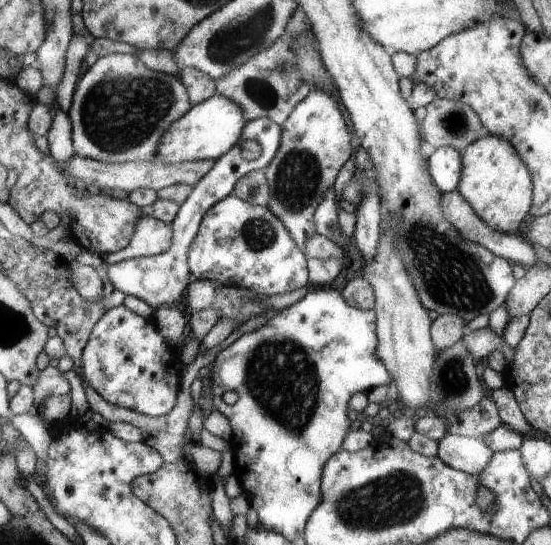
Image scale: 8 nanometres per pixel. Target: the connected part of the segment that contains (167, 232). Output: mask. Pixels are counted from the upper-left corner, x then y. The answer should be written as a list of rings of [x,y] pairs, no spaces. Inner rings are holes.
[[[146,212],[136,225],[131,245],[114,254],[108,254],[103,259],[107,264],[114,264],[130,258],[166,253],[172,247],[172,234],[171,224],[164,223]]]

